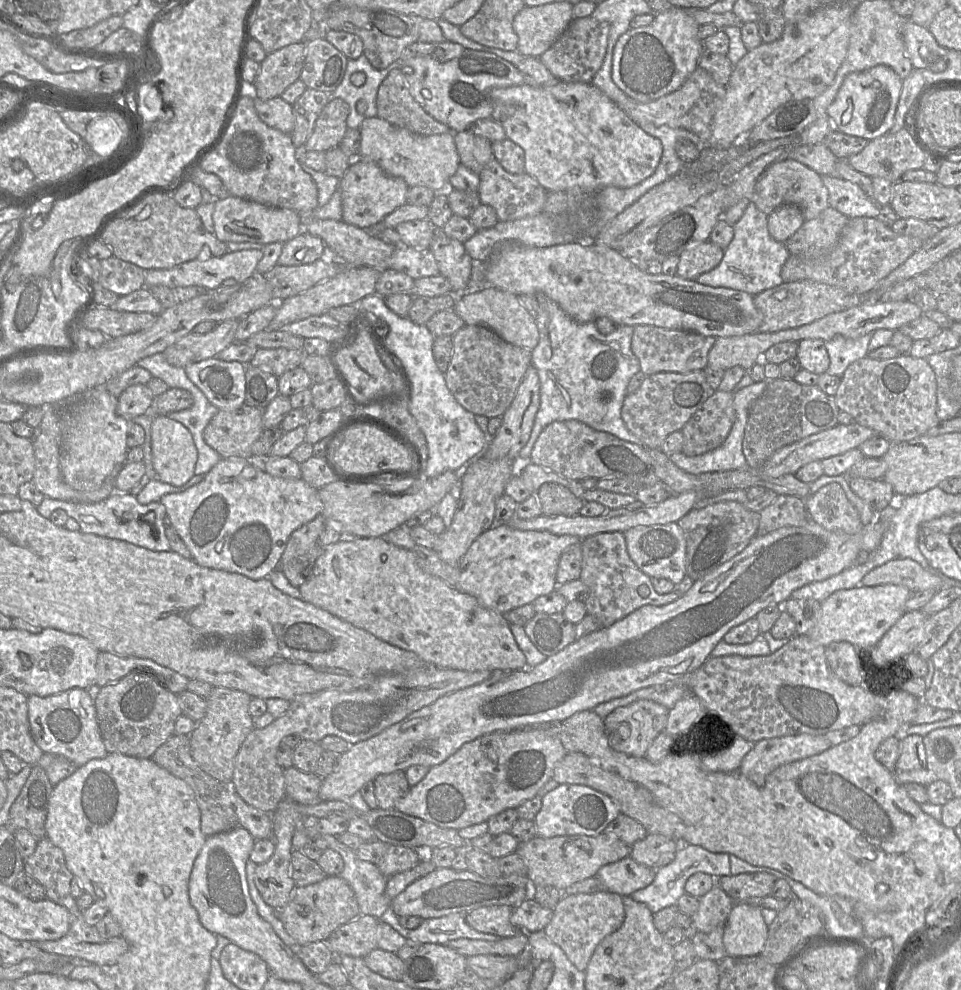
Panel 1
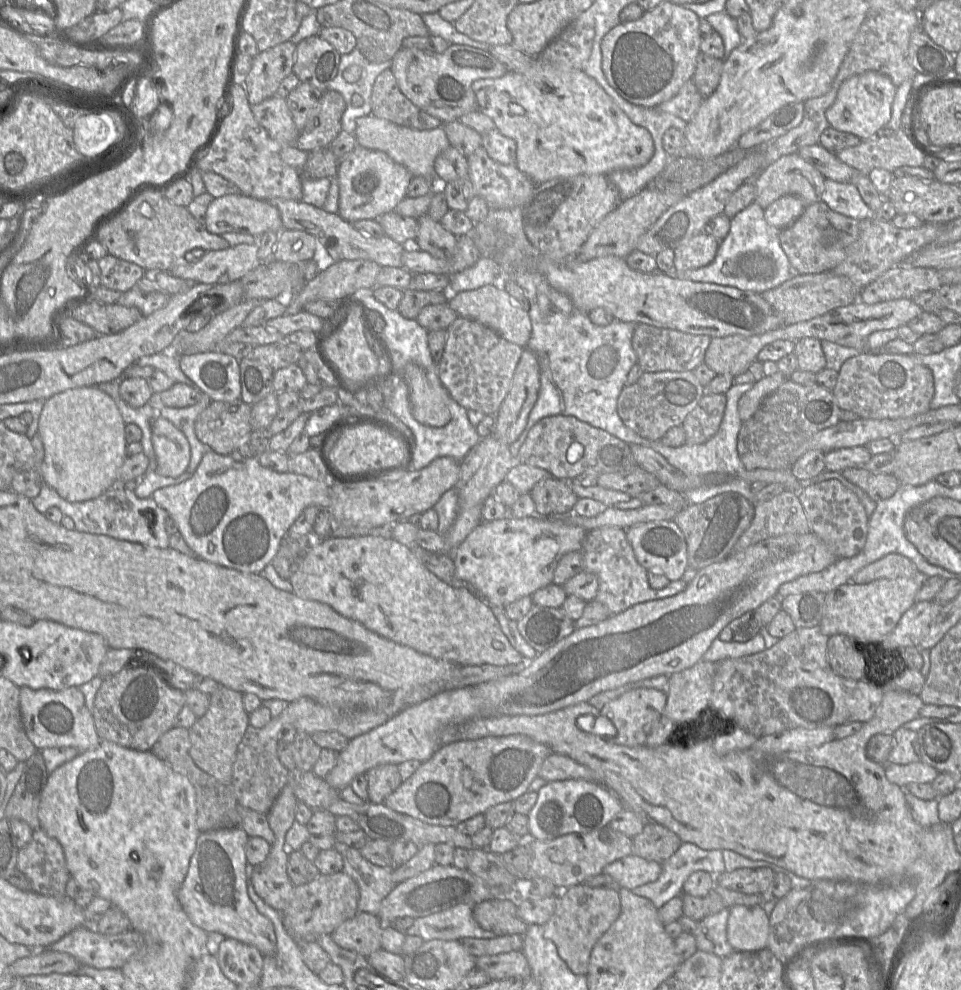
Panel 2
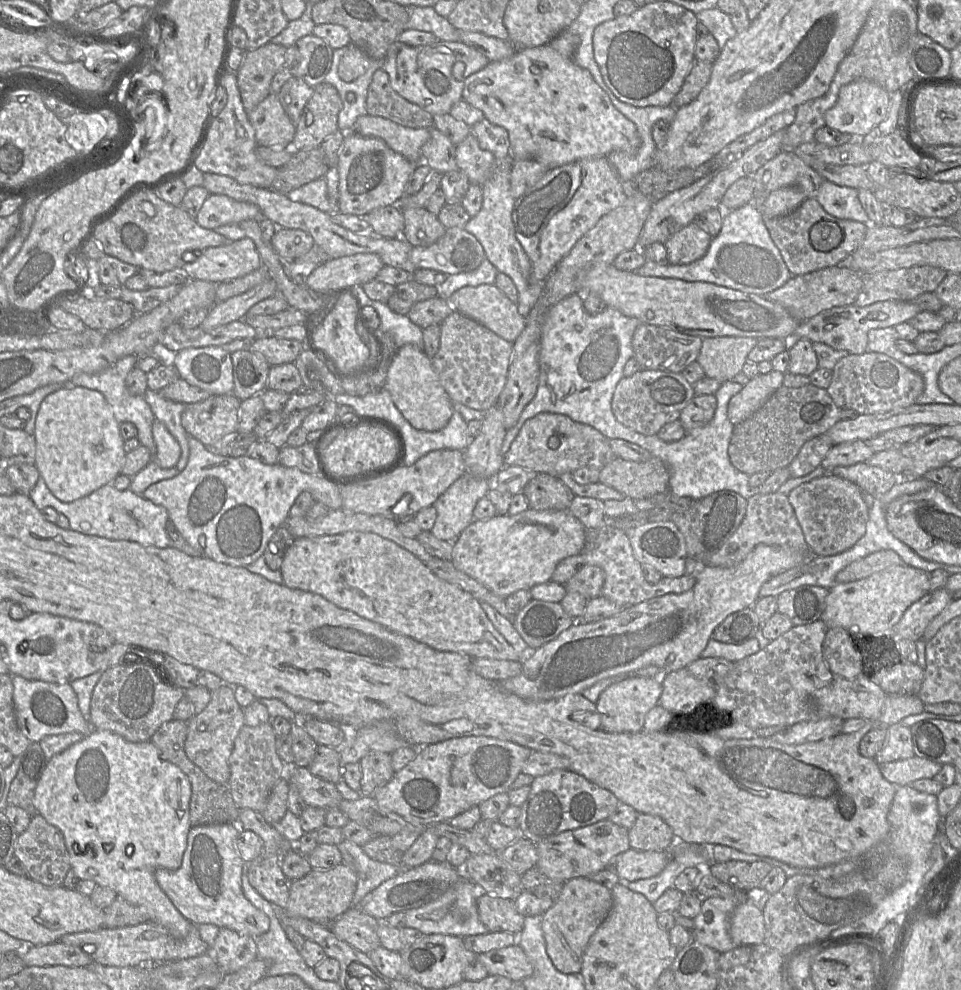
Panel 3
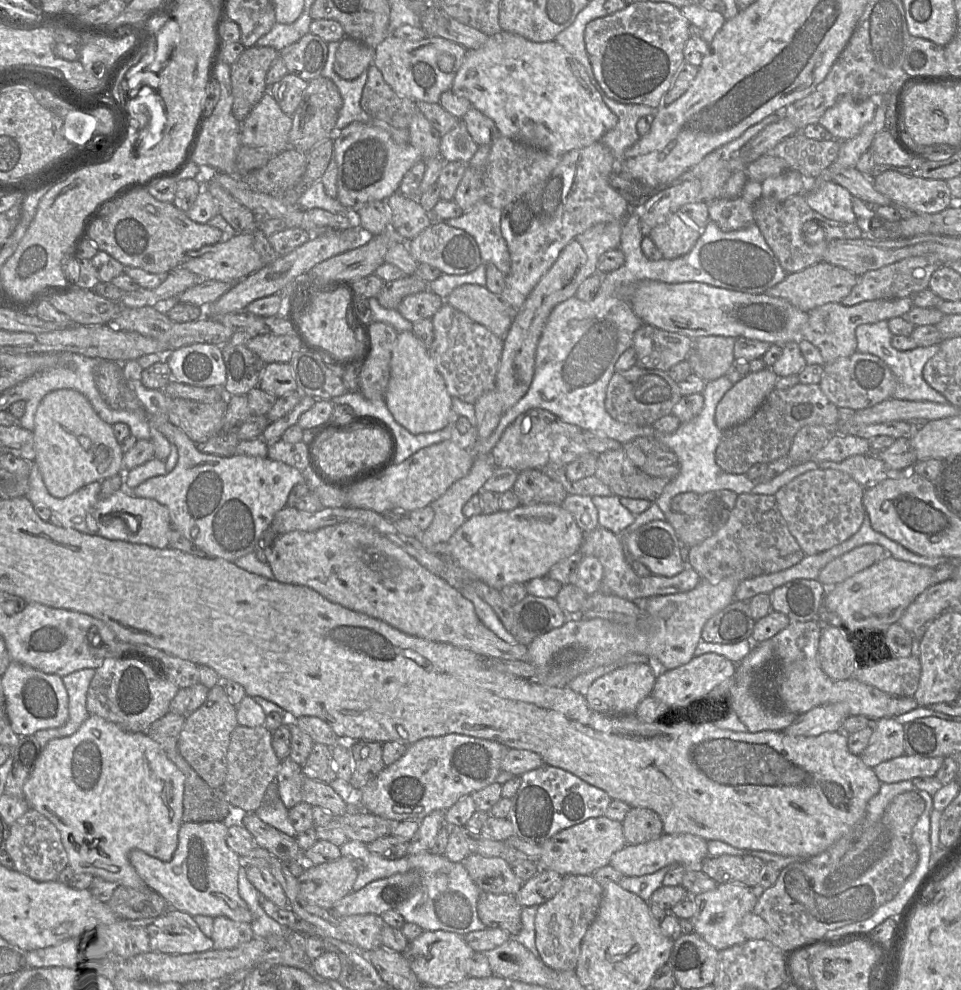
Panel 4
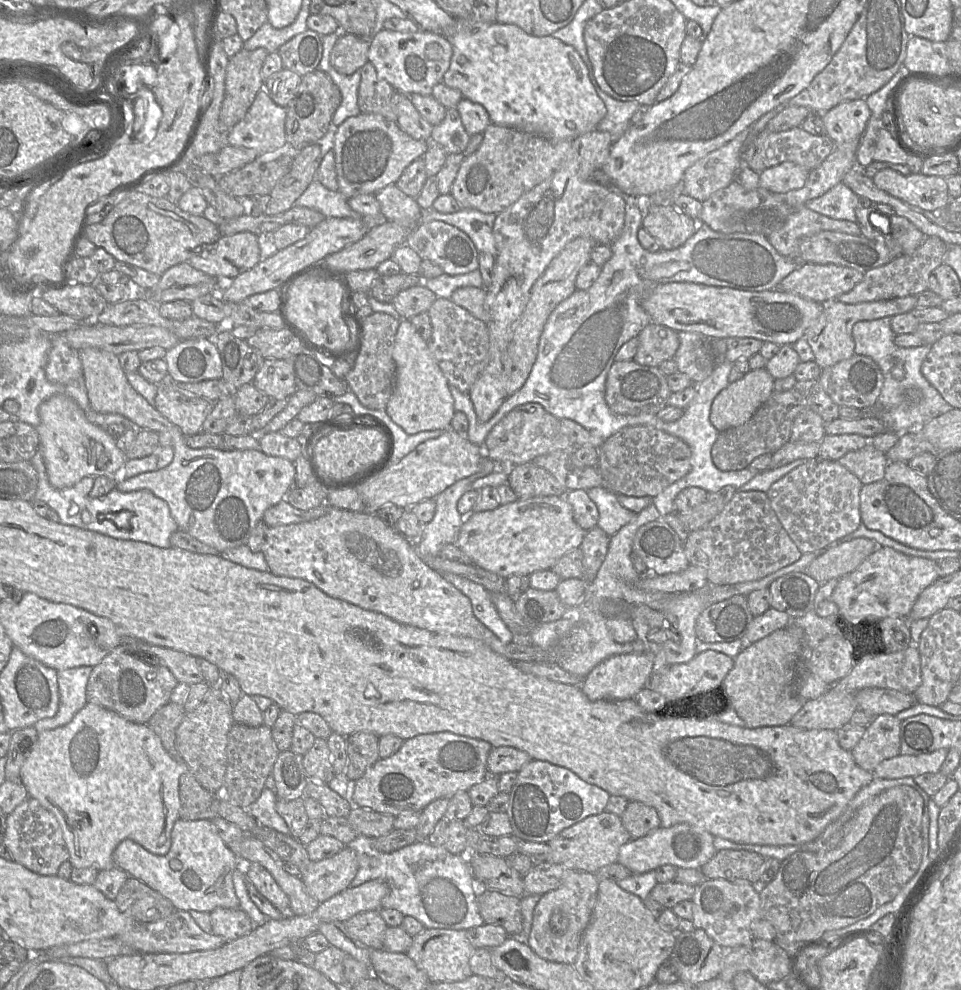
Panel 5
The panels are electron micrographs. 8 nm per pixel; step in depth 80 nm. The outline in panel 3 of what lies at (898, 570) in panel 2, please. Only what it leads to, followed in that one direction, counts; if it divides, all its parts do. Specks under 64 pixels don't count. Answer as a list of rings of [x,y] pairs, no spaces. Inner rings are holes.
[[[880,550],[850,563],[837,574],[836,583],[861,580],[887,567],[903,564],[901,557],[893,550]]]

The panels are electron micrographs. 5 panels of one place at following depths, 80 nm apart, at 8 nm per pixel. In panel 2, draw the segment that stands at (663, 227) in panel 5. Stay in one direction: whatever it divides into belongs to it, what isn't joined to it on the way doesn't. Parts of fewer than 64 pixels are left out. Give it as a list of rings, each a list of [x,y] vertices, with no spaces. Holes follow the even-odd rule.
[[[705,232],[691,237],[674,249],[675,272],[684,272],[710,264],[716,256],[719,243]]]

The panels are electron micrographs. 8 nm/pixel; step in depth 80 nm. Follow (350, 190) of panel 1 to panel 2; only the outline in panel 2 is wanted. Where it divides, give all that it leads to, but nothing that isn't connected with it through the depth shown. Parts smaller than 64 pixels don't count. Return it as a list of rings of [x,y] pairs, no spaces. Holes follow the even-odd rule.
[[[356,145],[338,165],[339,209],[338,215],[353,223],[358,220],[376,220],[379,216],[394,211],[406,197],[411,173],[392,160],[386,153]]]

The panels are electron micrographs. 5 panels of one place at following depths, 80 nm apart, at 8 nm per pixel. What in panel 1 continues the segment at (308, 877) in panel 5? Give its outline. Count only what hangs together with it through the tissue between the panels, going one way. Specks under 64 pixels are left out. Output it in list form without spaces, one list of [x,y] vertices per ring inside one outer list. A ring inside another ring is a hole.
[[[326,876],[323,880],[296,887],[287,904],[280,910],[280,920],[286,932],[301,947],[317,941],[326,941],[340,926],[360,915],[355,893],[340,876]]]

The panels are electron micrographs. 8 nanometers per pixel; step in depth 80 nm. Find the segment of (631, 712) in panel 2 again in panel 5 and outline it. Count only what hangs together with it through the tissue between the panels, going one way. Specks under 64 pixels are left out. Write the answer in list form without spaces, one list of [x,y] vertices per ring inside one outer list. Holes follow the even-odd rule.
[[[656,651],[644,653],[629,653],[611,656],[596,665],[582,680],[581,689],[591,701],[633,699],[648,682],[653,673],[653,663]]]

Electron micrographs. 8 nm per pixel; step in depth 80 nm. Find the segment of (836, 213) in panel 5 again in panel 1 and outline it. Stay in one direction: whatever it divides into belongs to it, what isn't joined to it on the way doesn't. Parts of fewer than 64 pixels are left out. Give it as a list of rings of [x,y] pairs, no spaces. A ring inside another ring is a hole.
[[[822,175],[828,190],[829,206],[849,219],[857,217],[877,218],[880,206],[870,199],[856,184],[839,177]]]

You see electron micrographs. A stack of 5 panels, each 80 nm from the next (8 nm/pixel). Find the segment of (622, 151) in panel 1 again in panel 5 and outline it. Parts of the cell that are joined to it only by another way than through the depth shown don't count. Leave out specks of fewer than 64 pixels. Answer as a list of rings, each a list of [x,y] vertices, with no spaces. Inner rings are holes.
[[[456,19],[458,31],[446,37],[453,47],[443,83],[457,89],[463,97],[481,104],[497,125],[512,127],[552,140],[574,139],[591,132],[606,116],[607,109],[597,95],[588,70],[578,52],[550,36],[536,37],[513,24],[485,23]]]

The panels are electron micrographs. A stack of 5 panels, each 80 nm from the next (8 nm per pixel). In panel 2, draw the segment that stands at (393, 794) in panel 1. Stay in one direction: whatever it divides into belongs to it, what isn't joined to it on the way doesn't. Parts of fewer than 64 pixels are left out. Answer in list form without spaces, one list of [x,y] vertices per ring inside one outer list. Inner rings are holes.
[[[396,764],[378,765],[366,772],[368,779],[368,800],[384,804],[385,799],[403,782]]]

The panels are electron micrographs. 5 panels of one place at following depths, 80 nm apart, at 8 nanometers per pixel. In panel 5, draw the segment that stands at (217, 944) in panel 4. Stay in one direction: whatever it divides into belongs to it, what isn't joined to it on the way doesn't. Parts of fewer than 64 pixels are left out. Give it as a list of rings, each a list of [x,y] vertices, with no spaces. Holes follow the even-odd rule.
[[[216,908],[210,913],[212,933],[226,942],[249,934],[252,923],[244,910],[239,908]]]

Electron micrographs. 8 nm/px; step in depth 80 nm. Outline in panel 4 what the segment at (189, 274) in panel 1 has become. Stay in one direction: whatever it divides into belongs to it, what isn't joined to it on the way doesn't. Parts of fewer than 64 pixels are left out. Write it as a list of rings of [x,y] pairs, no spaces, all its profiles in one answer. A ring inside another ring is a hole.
[[[237,233],[232,238],[200,248],[198,257],[187,259],[181,265],[181,268],[188,269],[201,277],[201,279],[237,282],[258,271],[262,266],[261,257],[254,248],[253,235]]]

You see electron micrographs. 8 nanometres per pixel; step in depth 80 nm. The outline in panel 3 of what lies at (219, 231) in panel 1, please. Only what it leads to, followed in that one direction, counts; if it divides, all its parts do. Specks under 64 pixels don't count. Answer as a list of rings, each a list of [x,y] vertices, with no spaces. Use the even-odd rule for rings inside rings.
[[[210,194],[195,219],[201,227],[215,230],[223,225],[239,224],[245,220],[260,222],[264,218],[261,210],[252,203],[236,201],[226,195]]]

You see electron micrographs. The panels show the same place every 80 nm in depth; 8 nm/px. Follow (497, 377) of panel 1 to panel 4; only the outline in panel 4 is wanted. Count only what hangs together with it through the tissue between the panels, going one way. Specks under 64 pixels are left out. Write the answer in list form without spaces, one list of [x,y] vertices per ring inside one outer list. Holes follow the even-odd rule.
[[[447,302],[431,319],[434,338],[428,350],[445,381],[447,390],[452,397],[474,405],[480,396],[495,389],[503,338]]]

